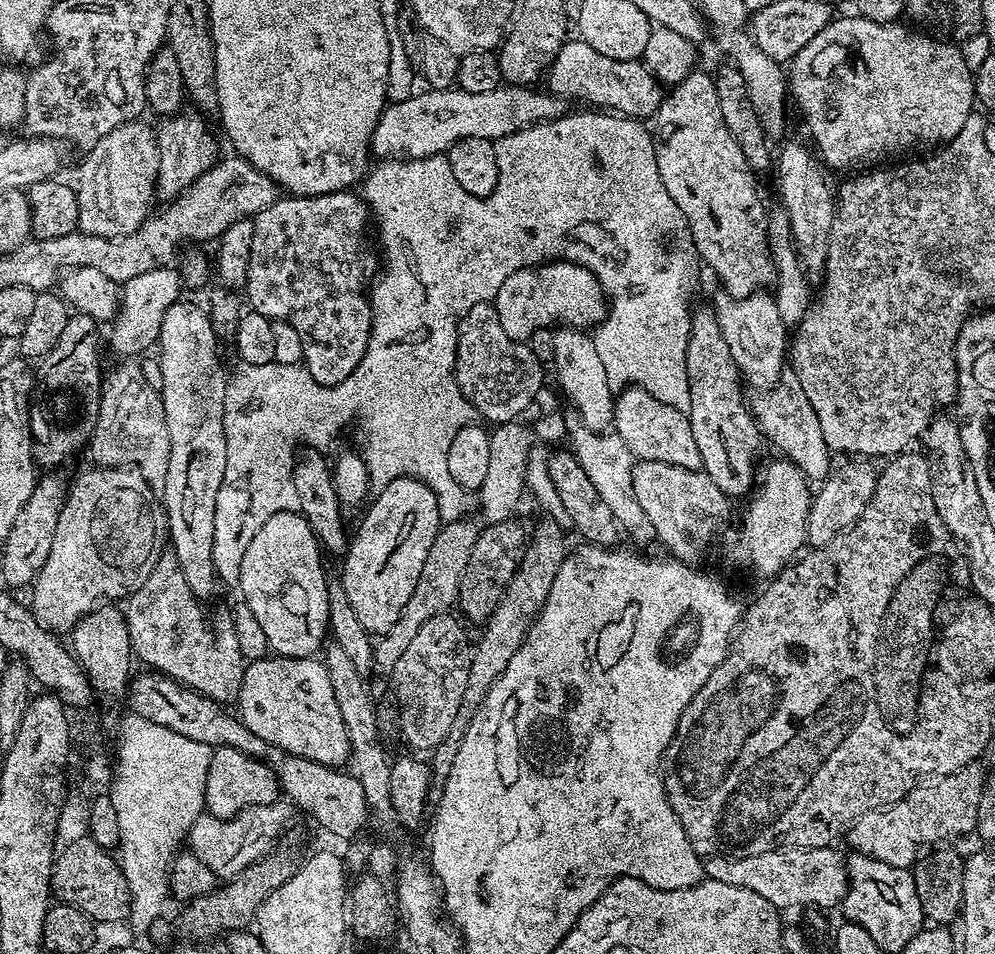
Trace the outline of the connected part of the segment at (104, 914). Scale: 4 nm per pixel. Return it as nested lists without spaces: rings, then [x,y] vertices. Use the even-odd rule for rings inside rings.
[[[81,834],[64,849],[57,851],[52,865],[52,896],[61,904],[78,906],[93,921],[120,920],[127,921],[128,911],[132,905],[130,886],[126,874],[120,868],[120,861],[109,849],[98,846],[92,837]]]

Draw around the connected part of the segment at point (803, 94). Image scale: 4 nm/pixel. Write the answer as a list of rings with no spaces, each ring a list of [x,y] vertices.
[[[859,14],[851,15],[844,16],[841,20],[840,17],[833,18],[826,26],[826,30],[814,34],[813,40],[806,42],[806,46],[802,46],[802,50],[798,50],[798,54],[790,61],[790,67],[786,72],[791,97],[794,102],[796,100],[801,112],[804,114],[804,120],[808,123],[808,132],[812,135],[813,141],[811,140],[811,143],[818,149],[821,161],[829,169],[860,167],[856,169],[868,170],[881,162],[887,161],[884,160],[887,156],[902,155],[907,148],[912,148],[915,144],[920,148],[929,147],[928,149],[931,149],[933,146],[943,146],[948,141],[953,140],[962,130],[962,126],[966,126],[966,118],[974,115],[974,105],[976,104],[974,74],[966,66],[966,58],[962,58],[959,47],[943,38],[925,34],[915,27],[907,26],[908,28],[903,28],[903,23],[900,22],[879,24]]]

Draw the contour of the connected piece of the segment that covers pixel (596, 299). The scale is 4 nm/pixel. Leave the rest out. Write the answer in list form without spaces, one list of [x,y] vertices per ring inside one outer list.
[[[554,260],[533,267],[520,268],[509,274],[494,299],[498,322],[510,338],[528,342],[538,327],[567,326],[595,329],[604,321],[610,303],[596,275],[571,260]]]

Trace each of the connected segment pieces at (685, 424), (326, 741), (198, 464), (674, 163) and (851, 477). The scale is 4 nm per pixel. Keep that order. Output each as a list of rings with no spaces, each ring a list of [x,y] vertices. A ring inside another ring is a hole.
[[[629,386],[616,396],[611,427],[630,446],[636,460],[670,462],[670,466],[700,468],[698,446],[694,443],[694,430],[690,430],[687,412],[680,412],[666,402],[658,402],[654,394]]]
[[[269,654],[262,660],[251,661],[244,669],[239,704],[240,721],[250,726],[258,738],[266,738],[266,742],[290,754],[328,768],[349,763],[352,748],[346,725],[334,698],[330,674],[319,659]]]
[[[177,302],[166,310],[158,341],[164,383],[160,397],[166,410],[166,426],[170,430],[170,458],[162,489],[162,507],[171,555],[186,574],[192,593],[204,602],[207,596],[215,594],[218,585],[214,510],[226,474],[224,399],[229,377],[226,372],[224,376],[211,315],[196,304],[184,303]]]
[[[693,70],[671,85],[670,91],[661,99],[654,117],[655,123],[660,123],[654,128],[658,174],[682,210],[697,257],[703,260],[708,256],[703,263],[724,283],[723,291],[732,296],[749,296],[761,286],[775,285],[776,268],[768,268],[768,260],[764,260],[768,212],[756,185],[758,176],[722,122],[713,77]]]
[[[852,458],[849,464],[841,468],[833,467],[824,477],[820,488],[815,489],[808,506],[808,521],[804,527],[804,539],[812,548],[821,548],[830,538],[844,532],[851,524],[859,520],[866,510],[870,498],[876,489],[877,469],[872,469],[873,461],[868,458]]]

